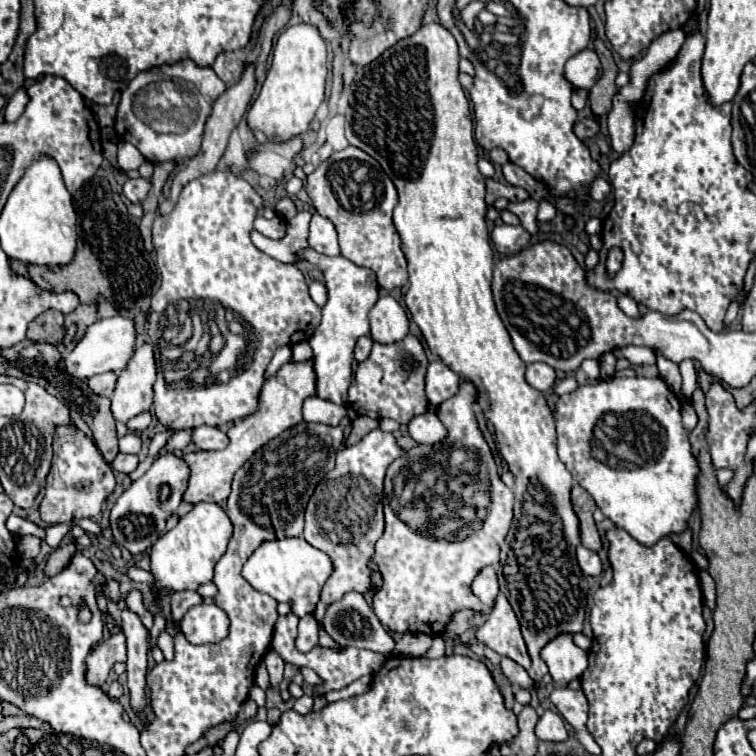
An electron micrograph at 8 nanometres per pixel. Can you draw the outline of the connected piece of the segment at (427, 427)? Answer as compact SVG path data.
M427 410L425 414L415 416L409 424L407 424L407 432L409 436L417 442L417 444L437 444L445 438L447 430L441 424L441 420L437 418L435 410Z

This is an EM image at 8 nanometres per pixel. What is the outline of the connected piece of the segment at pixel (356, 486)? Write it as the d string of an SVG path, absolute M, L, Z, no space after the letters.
M373 430L369 432L361 442L357 442L355 446L345 446L337 452L337 464L335 468L317 484L307 508L305 508L305 540L319 548L321 552L325 552L331 562L333 562L333 574L329 576L329 580L325 582L323 590L321 590L321 600L317 602L315 608L315 620L319 622L319 644L323 648L339 648L341 646L325 632L323 628L323 618L325 618L325 610L331 602L341 600L347 592L359 592L359 594L367 594L371 588L371 570L367 566L367 562L373 556L373 544L381 538L383 534L383 526L385 526L385 518L383 518L383 478L385 478L385 470L387 466L399 458L403 454L403 450L397 446L395 438L391 432L383 432L383 430Z

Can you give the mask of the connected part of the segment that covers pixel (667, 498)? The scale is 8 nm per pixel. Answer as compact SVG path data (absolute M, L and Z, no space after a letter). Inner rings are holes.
M611 378L593 386L581 386L559 398L555 422L561 462L615 526L627 530L643 546L653 546L665 536L687 530L699 500L697 476L701 470L691 450L689 432L681 422L681 402L661 378Z

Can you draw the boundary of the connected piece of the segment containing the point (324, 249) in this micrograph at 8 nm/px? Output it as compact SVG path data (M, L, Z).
M313 214L311 226L309 226L309 246L325 256L339 256L339 242L335 226L329 218L323 218L321 214Z

